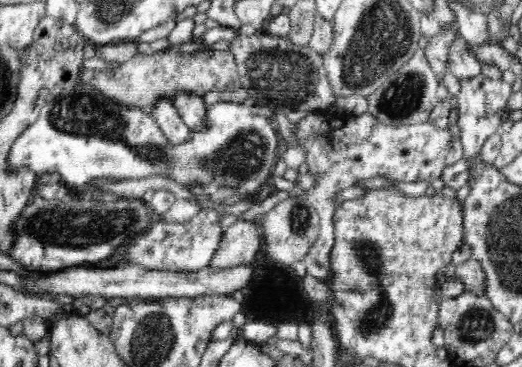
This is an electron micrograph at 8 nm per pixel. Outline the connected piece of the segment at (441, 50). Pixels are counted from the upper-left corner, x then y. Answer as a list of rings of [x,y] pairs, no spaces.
[[[454,21],[452,27],[440,29],[431,39],[430,45],[424,49],[430,68],[432,68],[432,72],[436,73],[436,78],[440,83],[443,81],[446,69],[449,68],[447,60],[449,47],[456,36],[460,36],[460,33],[457,22]]]

